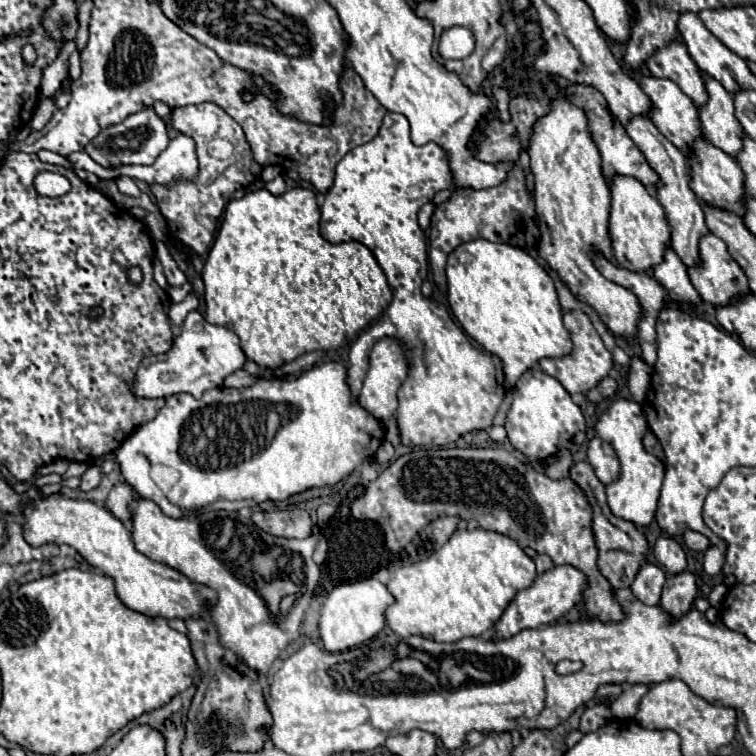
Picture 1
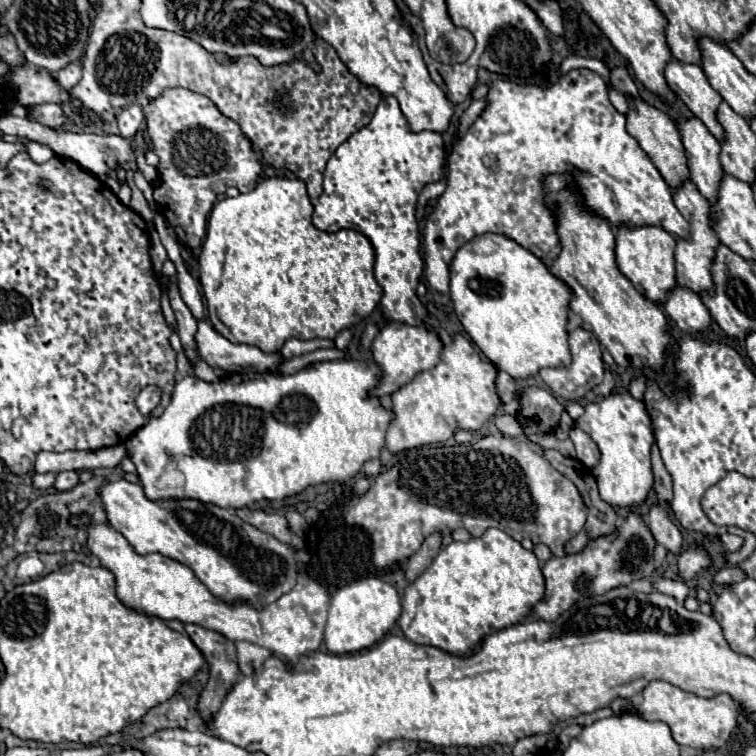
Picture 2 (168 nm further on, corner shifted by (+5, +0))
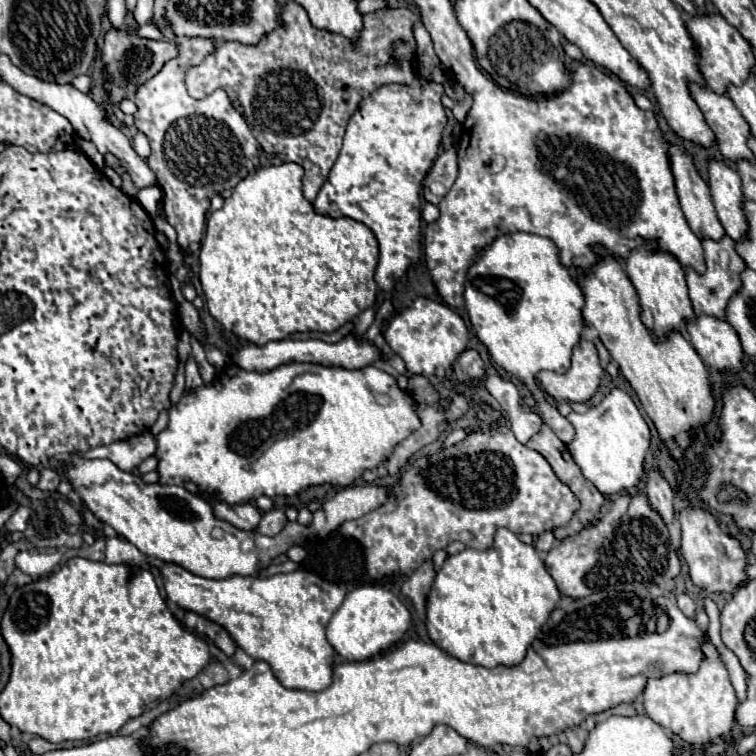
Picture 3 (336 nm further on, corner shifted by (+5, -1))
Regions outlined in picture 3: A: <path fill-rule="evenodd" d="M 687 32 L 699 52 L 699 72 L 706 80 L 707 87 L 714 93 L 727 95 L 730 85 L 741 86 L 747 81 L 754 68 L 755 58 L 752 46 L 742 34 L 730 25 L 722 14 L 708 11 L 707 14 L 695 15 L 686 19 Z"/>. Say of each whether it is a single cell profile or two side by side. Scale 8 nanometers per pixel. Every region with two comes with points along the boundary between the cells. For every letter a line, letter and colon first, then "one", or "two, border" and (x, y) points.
A: one

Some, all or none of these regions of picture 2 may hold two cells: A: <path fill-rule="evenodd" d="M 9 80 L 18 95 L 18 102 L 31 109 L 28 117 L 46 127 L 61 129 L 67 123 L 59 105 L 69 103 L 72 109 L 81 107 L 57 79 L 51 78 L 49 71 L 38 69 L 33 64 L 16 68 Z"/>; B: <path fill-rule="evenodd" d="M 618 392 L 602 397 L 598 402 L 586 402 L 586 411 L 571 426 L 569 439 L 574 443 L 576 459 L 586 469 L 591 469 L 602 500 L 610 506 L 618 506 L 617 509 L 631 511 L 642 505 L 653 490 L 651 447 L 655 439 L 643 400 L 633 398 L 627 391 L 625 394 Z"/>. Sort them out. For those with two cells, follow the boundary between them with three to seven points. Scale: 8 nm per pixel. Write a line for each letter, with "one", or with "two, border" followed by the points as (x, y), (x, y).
A: two, border (59, 104), (45, 102), (30, 108)
B: two, border (574, 425), (579, 427), (597, 445), (598, 460), (591, 469)

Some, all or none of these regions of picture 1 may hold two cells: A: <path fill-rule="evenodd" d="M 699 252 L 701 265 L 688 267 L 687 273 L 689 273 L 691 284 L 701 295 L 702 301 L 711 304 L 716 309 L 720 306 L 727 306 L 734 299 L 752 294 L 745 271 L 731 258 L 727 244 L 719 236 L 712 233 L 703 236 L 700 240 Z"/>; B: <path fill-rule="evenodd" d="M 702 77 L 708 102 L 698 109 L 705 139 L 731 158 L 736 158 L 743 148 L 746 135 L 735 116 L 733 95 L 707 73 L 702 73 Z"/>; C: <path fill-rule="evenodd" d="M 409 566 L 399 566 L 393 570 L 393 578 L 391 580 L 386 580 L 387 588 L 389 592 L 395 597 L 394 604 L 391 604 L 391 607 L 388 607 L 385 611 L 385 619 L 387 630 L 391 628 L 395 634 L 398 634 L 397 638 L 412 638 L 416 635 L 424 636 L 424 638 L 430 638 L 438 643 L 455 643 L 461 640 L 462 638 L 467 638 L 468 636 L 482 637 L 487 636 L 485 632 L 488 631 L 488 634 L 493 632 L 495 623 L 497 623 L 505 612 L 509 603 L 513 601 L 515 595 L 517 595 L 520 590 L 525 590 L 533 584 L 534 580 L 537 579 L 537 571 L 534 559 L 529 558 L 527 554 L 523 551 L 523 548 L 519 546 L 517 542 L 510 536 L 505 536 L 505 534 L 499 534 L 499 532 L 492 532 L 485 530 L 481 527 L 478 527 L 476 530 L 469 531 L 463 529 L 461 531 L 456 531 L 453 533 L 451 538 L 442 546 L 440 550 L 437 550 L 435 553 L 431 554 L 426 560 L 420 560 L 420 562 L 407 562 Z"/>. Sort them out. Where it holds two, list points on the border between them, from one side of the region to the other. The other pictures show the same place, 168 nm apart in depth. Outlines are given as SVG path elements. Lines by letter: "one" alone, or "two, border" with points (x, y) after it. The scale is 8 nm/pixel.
A: one
B: one
C: one

